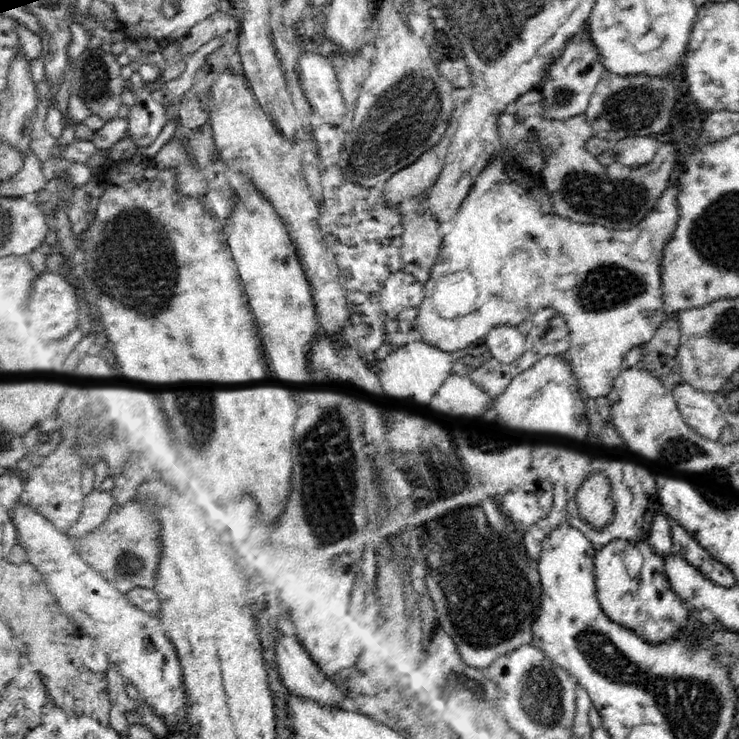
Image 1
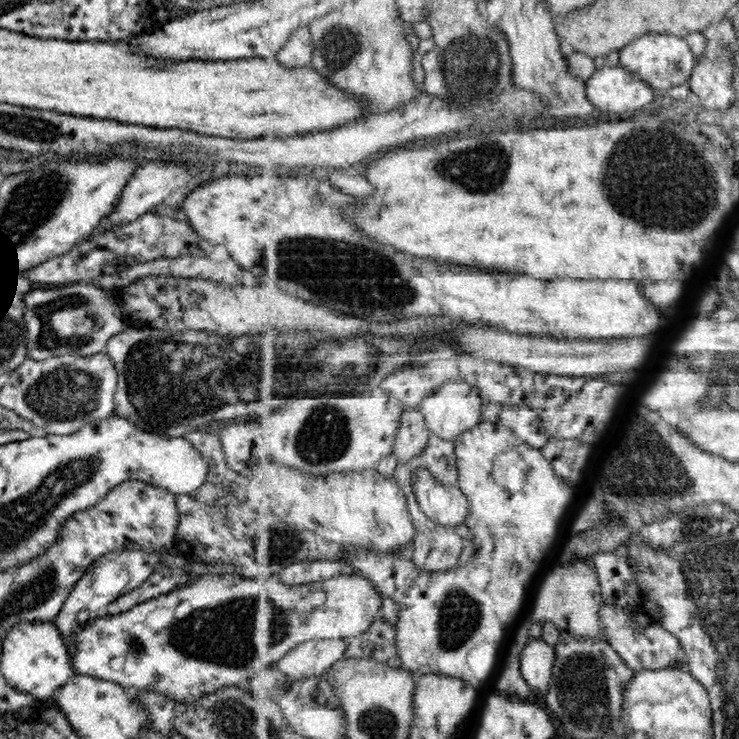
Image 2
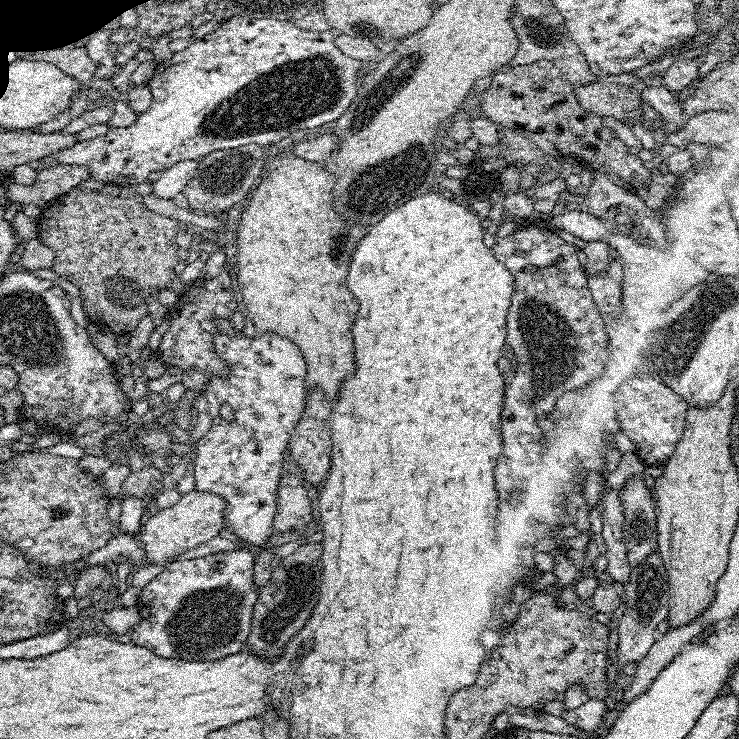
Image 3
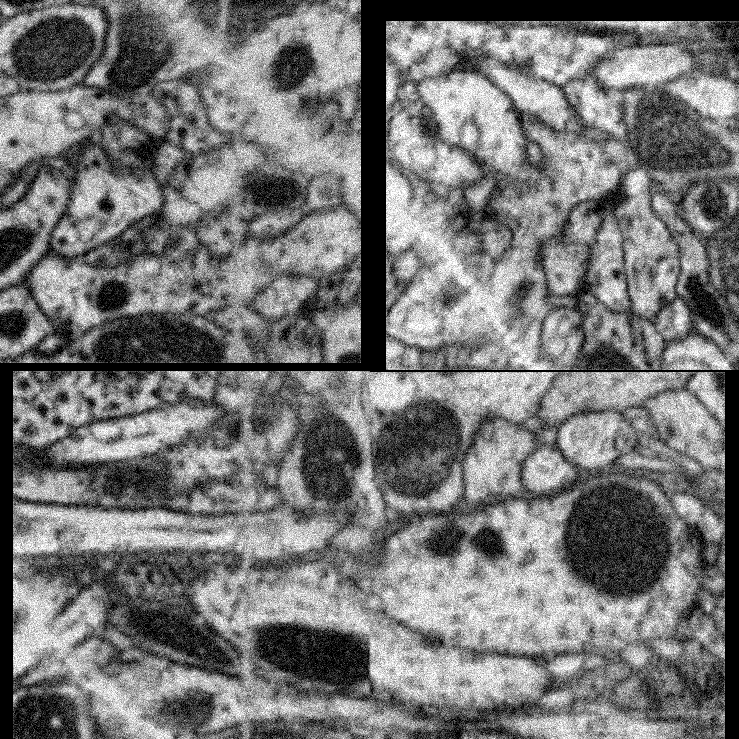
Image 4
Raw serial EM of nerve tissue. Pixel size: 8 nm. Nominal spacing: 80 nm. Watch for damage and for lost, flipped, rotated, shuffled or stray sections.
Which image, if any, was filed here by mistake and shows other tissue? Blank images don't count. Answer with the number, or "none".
3

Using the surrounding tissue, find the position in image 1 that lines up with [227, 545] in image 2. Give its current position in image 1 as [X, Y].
[626, 480]

